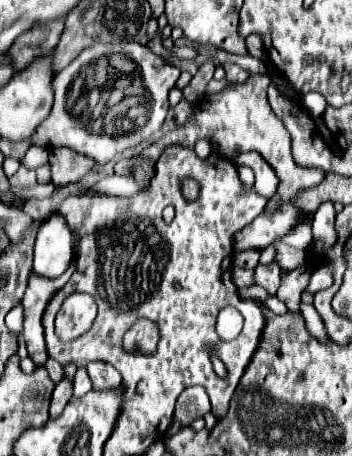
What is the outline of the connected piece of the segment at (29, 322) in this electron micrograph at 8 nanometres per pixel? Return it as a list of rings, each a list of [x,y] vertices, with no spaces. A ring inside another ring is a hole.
[[[74,260],[70,264],[70,268],[56,280],[48,280],[48,278],[38,278],[38,276],[30,276],[22,306],[24,306],[24,340],[26,340],[26,348],[28,348],[28,356],[32,358],[32,362],[36,366],[44,366],[48,360],[46,354],[46,344],[44,344],[44,328],[42,328],[42,316],[44,316],[44,308],[48,306],[48,300],[54,296],[56,290],[60,290],[70,274],[74,272]]]

